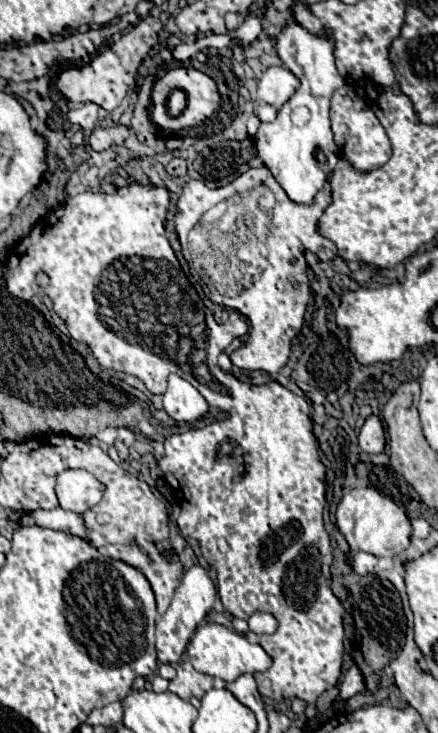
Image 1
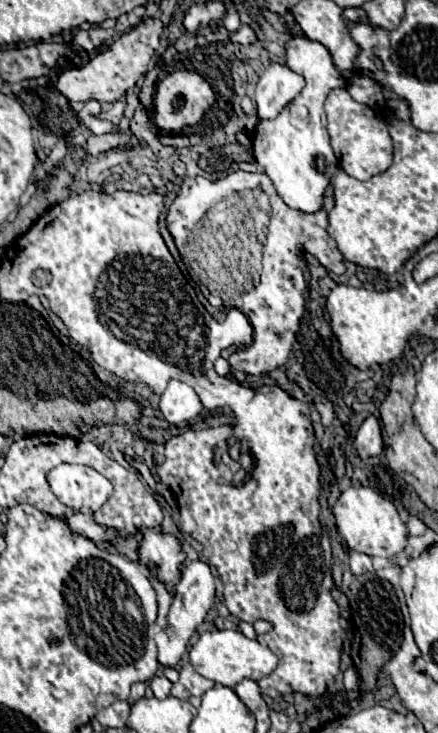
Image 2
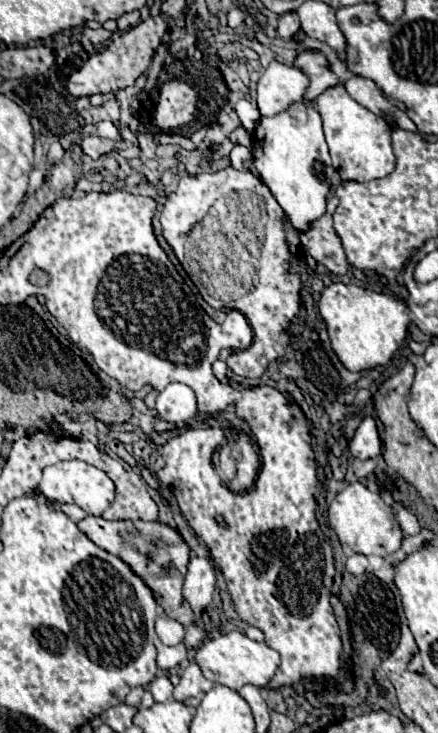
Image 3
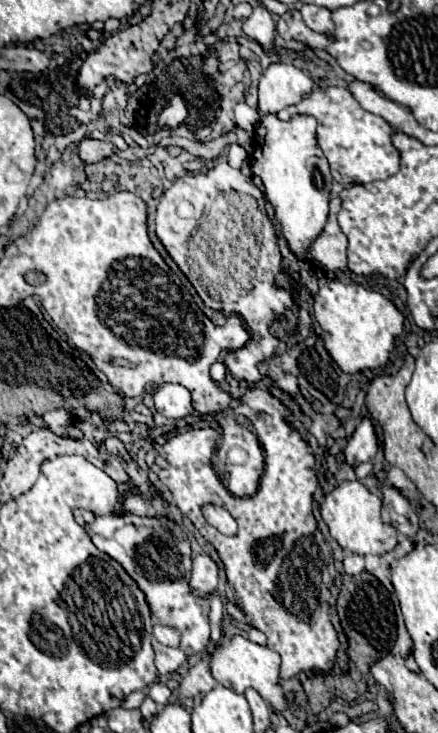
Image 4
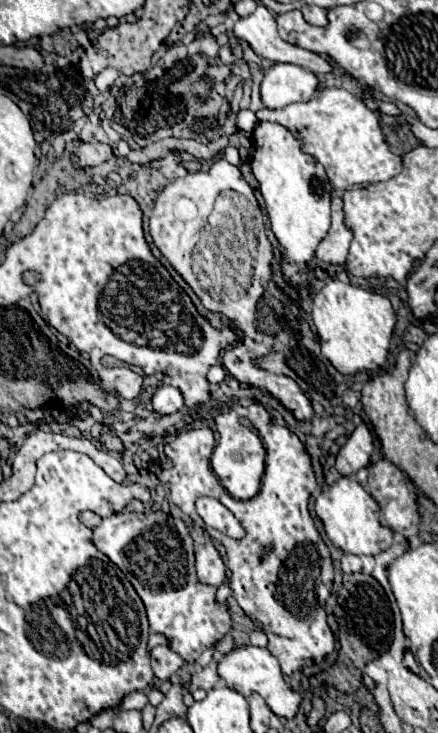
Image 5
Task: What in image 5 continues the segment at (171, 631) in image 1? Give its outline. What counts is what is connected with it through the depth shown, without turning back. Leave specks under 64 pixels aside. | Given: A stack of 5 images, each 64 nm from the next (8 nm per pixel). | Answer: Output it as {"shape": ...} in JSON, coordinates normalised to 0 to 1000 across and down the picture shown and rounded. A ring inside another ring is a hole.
{"shape":[[[484,739],[466,742],[447,753],[447,786],[457,797],[479,797],[479,799],[502,799],[511,791],[516,769],[502,759],[502,753],[489,748]],[[384,881],[347,884],[347,914],[352,914],[356,925],[384,928],[397,917],[411,914],[416,906],[420,906],[420,900],[411,895],[402,895],[402,889],[393,889]]]}

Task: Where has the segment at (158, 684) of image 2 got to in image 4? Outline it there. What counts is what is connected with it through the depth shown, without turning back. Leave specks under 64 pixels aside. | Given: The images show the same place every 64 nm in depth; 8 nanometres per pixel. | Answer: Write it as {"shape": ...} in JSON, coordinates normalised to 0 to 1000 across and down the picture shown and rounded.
{"shape":[[[352,930],[342,939],[338,939],[338,950],[361,960],[361,963],[374,963],[384,958],[384,952],[393,950],[393,941],[379,936],[379,930]]]}

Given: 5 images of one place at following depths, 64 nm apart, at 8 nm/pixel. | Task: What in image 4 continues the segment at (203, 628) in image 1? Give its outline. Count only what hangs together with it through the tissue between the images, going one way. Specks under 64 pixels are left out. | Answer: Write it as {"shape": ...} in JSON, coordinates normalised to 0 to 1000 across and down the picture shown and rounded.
{"shape":[[[539,865],[521,876],[498,879],[470,898],[479,900],[484,925],[493,930],[502,930],[507,936],[516,936],[543,947],[557,947],[562,939],[580,939],[594,944],[594,950],[612,960],[621,960],[626,969],[648,969],[662,963],[662,958],[648,952],[648,944],[644,944],[639,930],[635,930],[635,914],[639,914],[639,892],[635,889],[626,889],[607,881],[580,879],[566,870]]]}

